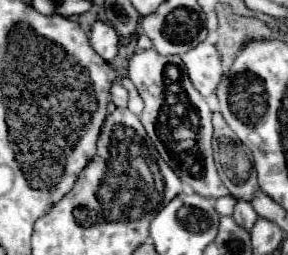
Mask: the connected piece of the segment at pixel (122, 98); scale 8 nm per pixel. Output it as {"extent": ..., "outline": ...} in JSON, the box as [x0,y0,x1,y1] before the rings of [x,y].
{"extent":[111,83,129,107],"outline":[[[113,83],[113,87],[111,87],[111,101],[113,101],[117,107],[127,107],[129,91],[127,91],[125,87],[121,87],[121,83]]]}

